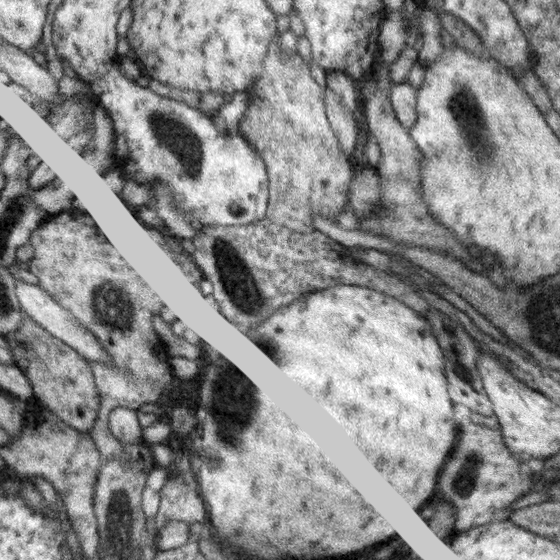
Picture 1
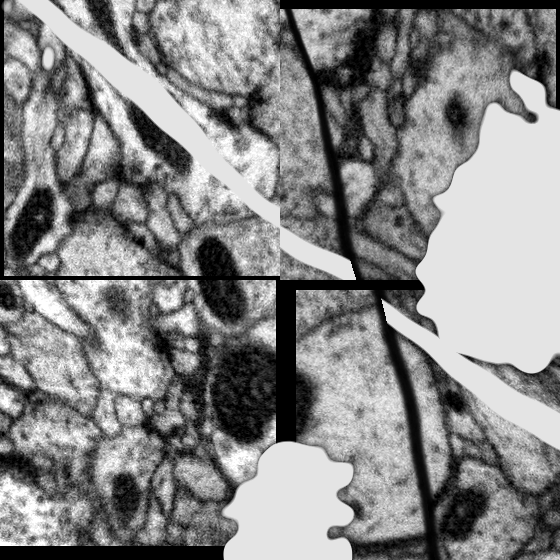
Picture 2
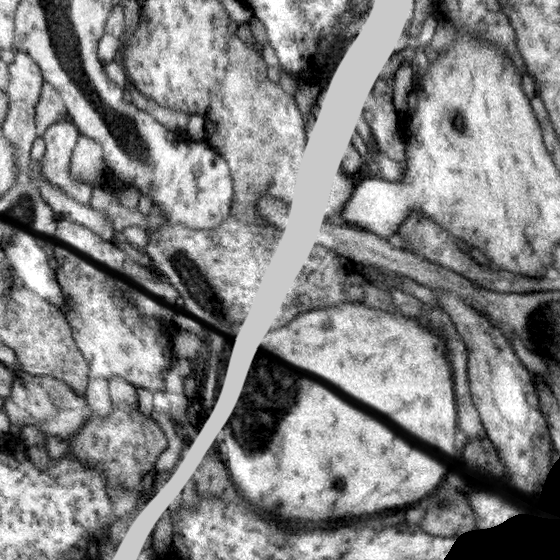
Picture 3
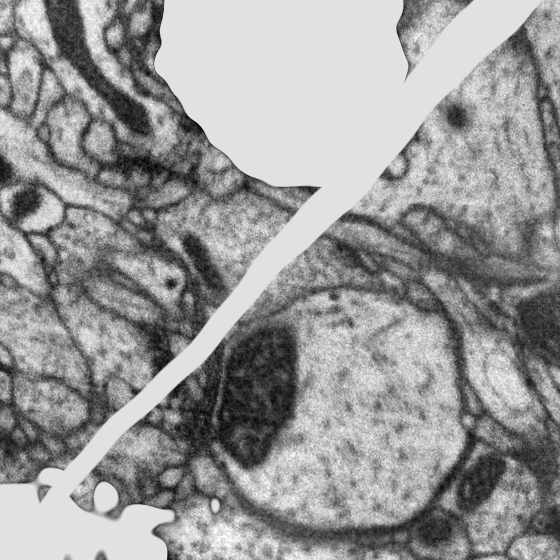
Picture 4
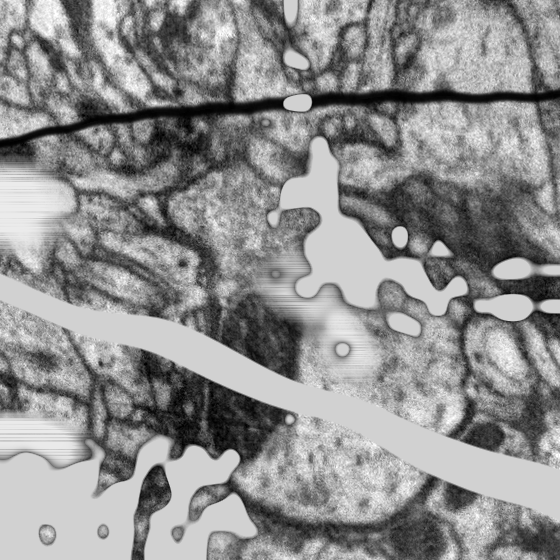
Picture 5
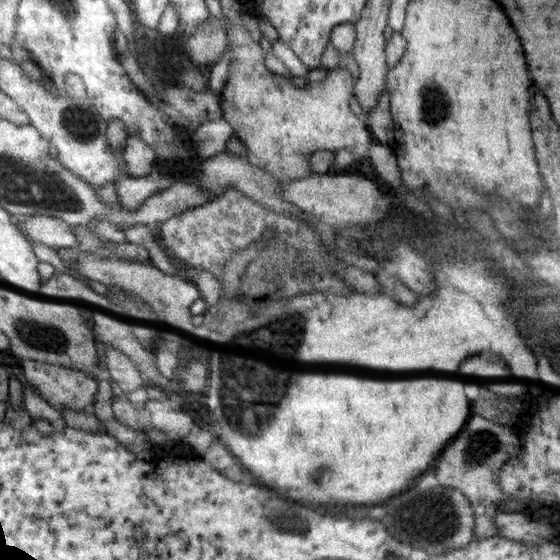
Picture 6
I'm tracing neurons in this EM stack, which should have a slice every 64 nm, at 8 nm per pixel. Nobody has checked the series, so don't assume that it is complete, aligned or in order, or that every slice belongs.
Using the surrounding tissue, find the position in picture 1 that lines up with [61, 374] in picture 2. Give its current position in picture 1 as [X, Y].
[55, 380]

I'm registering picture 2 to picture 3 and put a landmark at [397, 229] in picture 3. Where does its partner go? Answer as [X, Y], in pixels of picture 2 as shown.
[372, 215]

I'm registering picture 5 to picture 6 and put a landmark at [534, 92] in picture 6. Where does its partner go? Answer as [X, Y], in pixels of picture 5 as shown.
[541, 84]

